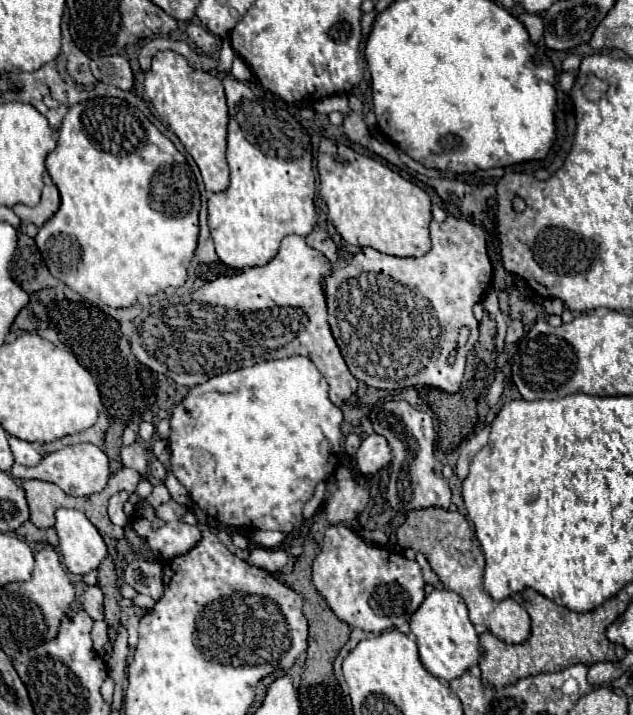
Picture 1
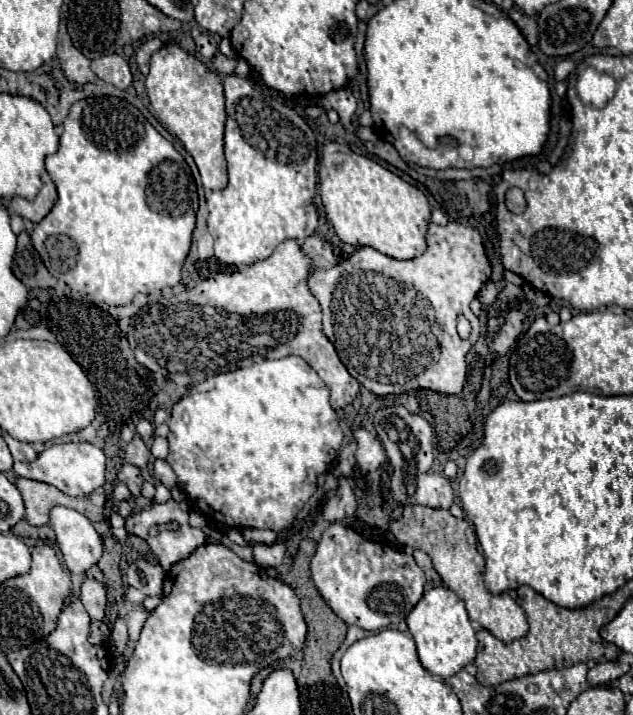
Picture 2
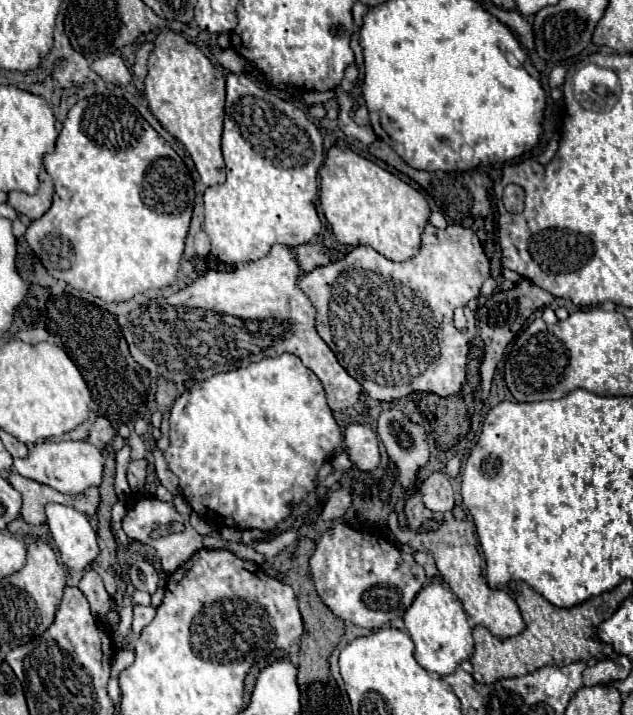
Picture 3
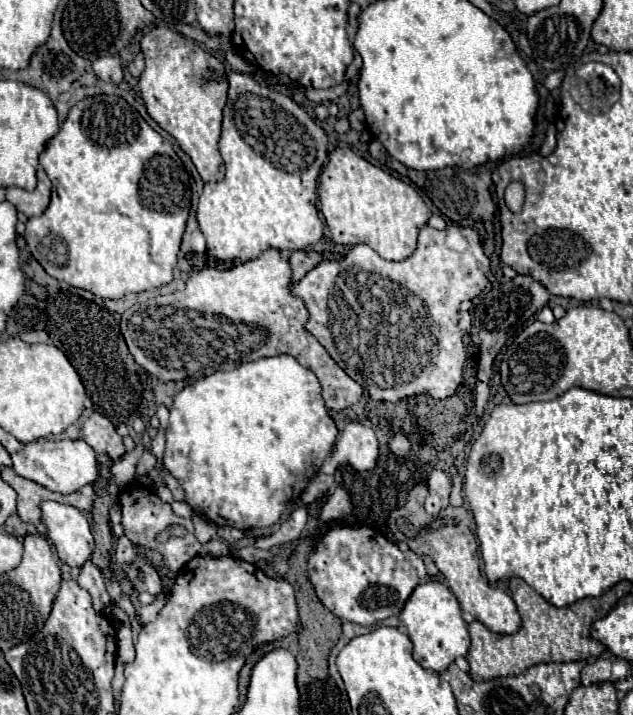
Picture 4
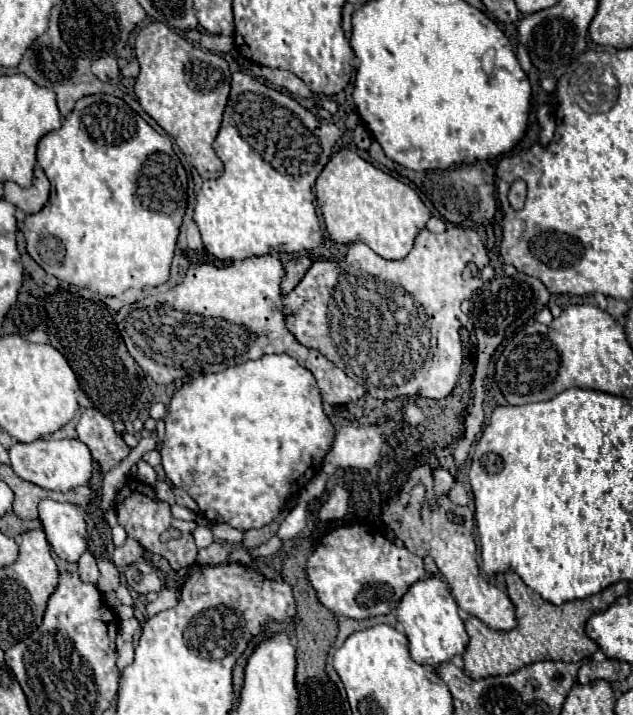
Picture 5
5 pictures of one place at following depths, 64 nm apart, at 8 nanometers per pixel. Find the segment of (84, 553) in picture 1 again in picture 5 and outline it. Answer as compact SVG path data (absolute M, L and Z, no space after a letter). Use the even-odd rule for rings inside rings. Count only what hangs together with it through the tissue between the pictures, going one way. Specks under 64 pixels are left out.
M46 498L38 504L38 512L56 556L66 562L78 562L78 558L88 550L82 510L74 504Z

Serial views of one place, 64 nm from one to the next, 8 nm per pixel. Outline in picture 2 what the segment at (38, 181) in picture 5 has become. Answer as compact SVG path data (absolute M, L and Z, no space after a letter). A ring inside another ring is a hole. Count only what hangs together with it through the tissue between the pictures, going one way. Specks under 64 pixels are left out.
M44 174L42 182L44 182L44 186L42 186L42 190L38 192L38 196L34 200L26 200L26 198L14 196L14 198L8 200L8 210L20 214L22 218L32 220L34 224L40 222L52 210L52 206L56 202L56 186L50 180L50 176Z

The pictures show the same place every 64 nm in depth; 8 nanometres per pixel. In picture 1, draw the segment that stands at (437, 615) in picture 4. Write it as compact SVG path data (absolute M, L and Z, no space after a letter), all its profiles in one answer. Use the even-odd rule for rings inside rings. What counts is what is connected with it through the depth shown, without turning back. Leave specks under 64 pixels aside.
M432 590L420 608L410 618L410 630L416 636L416 644L420 650L420 660L424 668L442 680L454 680L462 676L470 666L478 664L480 644L478 634L468 620L468 610L464 600L452 590Z

